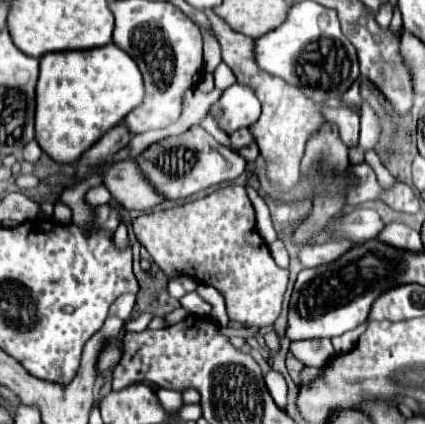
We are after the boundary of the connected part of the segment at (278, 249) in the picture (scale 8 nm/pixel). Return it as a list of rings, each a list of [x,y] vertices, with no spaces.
[[[275,240],[275,242],[269,246],[269,250],[271,250],[277,266],[281,266],[281,268],[287,268],[287,266],[289,266],[289,254],[287,254],[287,250],[285,250],[285,246],[283,246],[281,240]]]

